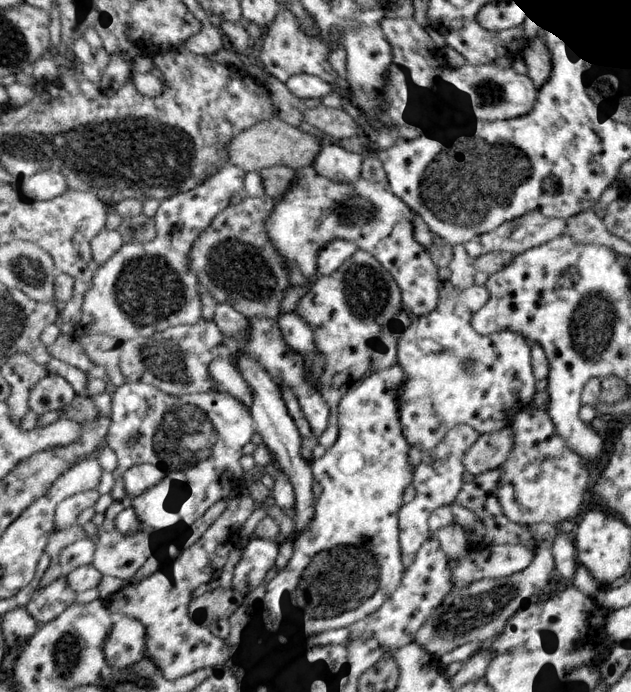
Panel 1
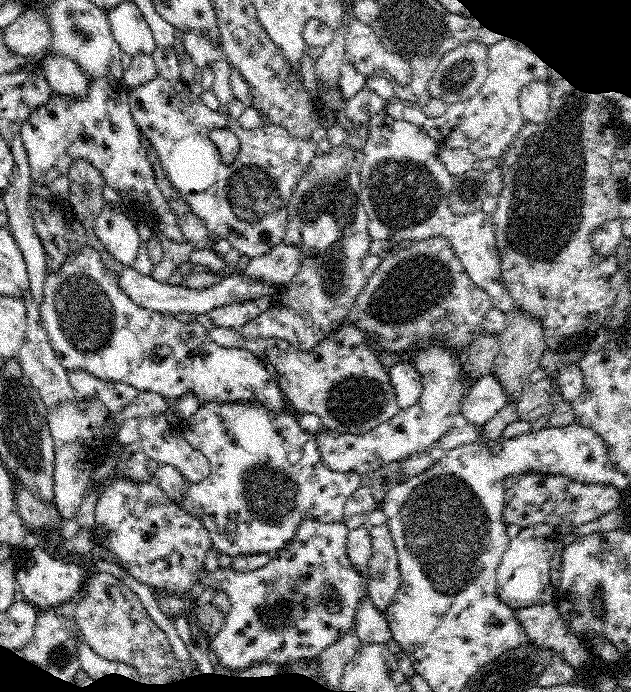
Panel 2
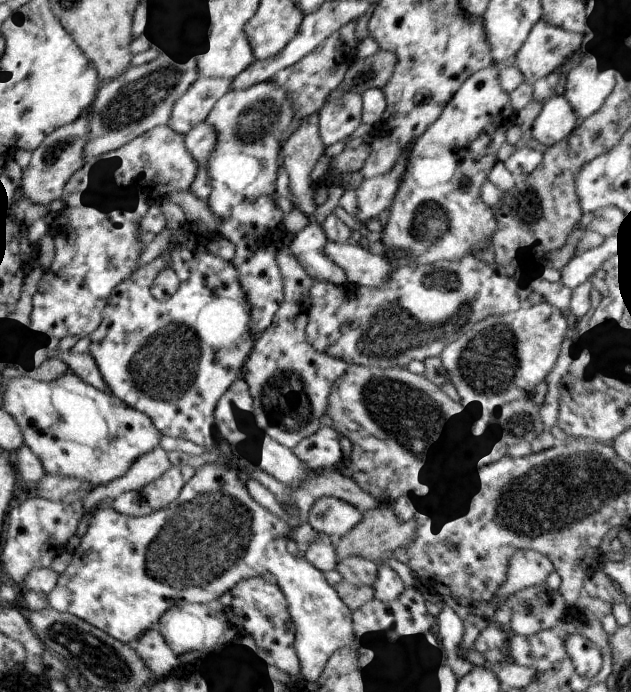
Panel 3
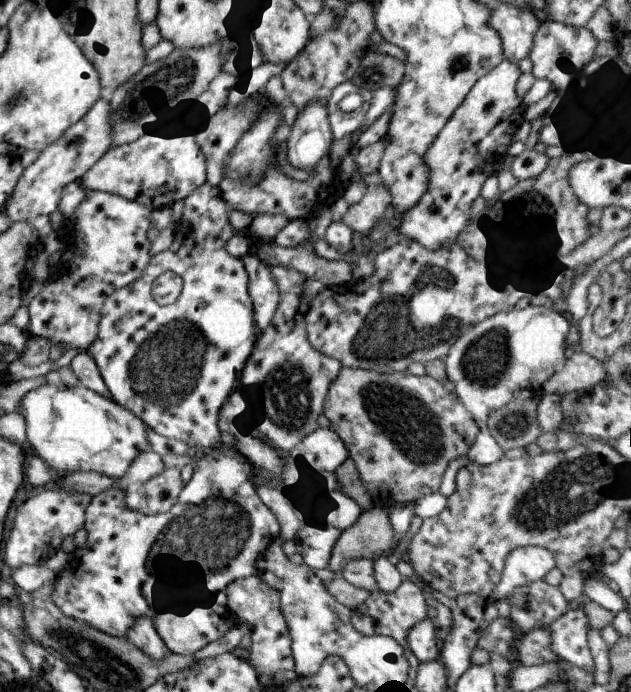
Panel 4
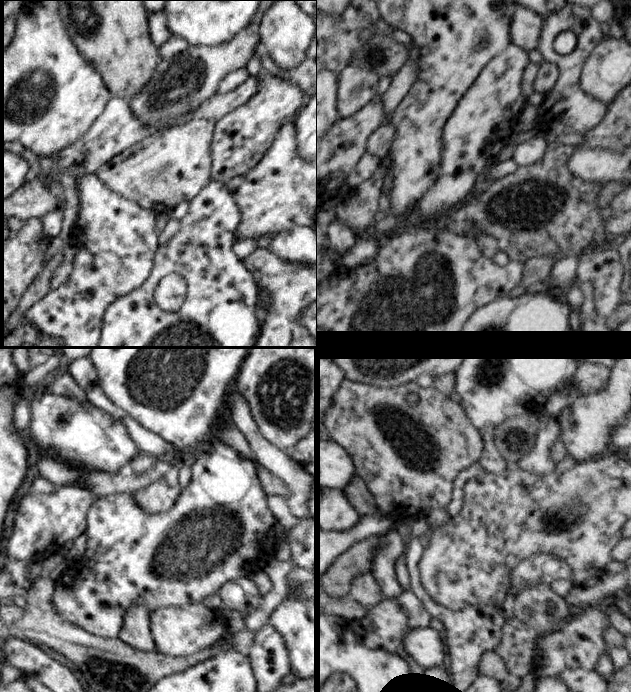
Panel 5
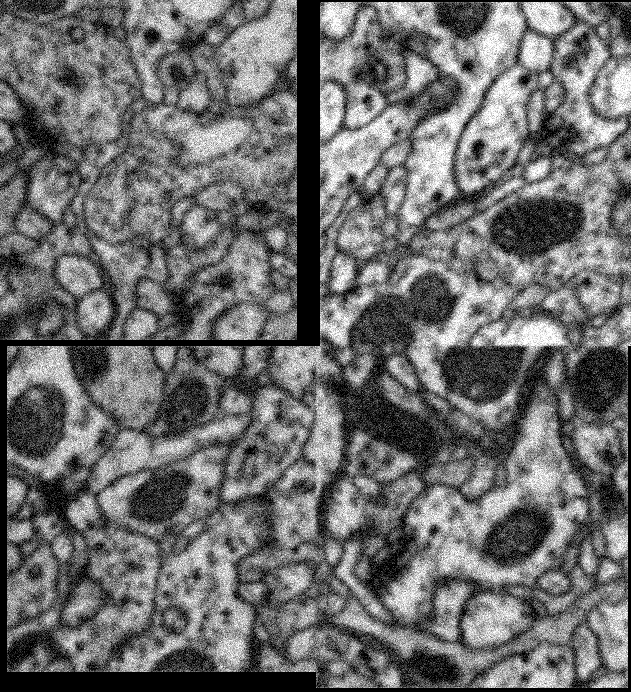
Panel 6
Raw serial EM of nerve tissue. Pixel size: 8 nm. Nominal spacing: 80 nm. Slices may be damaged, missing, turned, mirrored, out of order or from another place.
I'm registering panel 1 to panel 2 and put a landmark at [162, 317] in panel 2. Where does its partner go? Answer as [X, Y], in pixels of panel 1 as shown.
[320, 502]

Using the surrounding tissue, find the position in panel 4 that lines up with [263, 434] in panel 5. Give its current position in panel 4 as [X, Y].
[265, 431]

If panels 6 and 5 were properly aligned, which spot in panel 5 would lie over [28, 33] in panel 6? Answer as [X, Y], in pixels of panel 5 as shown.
[367, 399]

